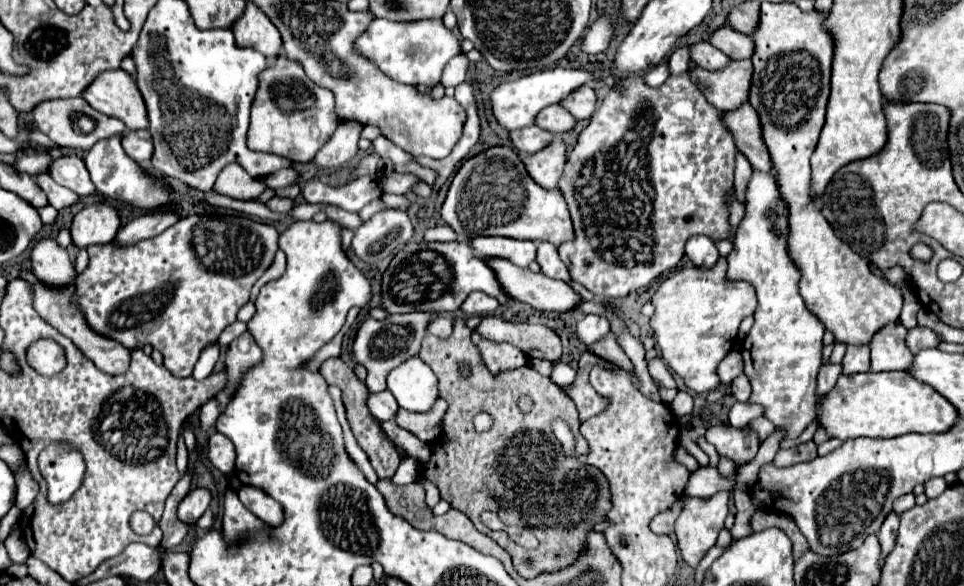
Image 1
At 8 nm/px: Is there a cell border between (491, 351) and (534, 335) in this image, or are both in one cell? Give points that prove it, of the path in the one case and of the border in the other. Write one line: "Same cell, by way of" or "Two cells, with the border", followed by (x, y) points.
Two cells, with the border (481, 335), (487, 340), (492, 340), (499, 344), (500, 342), (506, 342), (507, 344), (512, 344), (512, 346), (517, 346), (524, 351), (528, 359)

